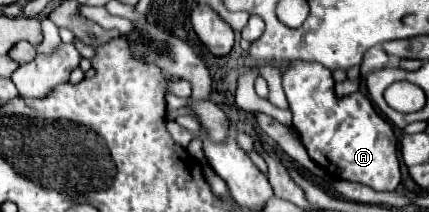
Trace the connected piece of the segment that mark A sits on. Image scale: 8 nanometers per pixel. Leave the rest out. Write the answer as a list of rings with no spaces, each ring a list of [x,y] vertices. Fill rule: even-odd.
[[[292,62],[288,70],[282,76],[282,86],[290,104],[290,112],[294,116],[294,130],[298,132],[304,148],[308,150],[308,156],[322,166],[332,178],[336,180],[350,180],[364,186],[370,186],[372,190],[396,190],[400,184],[400,162],[396,156],[396,138],[392,132],[392,126],[374,110],[372,102],[358,94],[350,94],[344,98],[338,98],[334,94],[334,80],[332,72],[324,68],[322,64],[310,64],[310,62]]]

